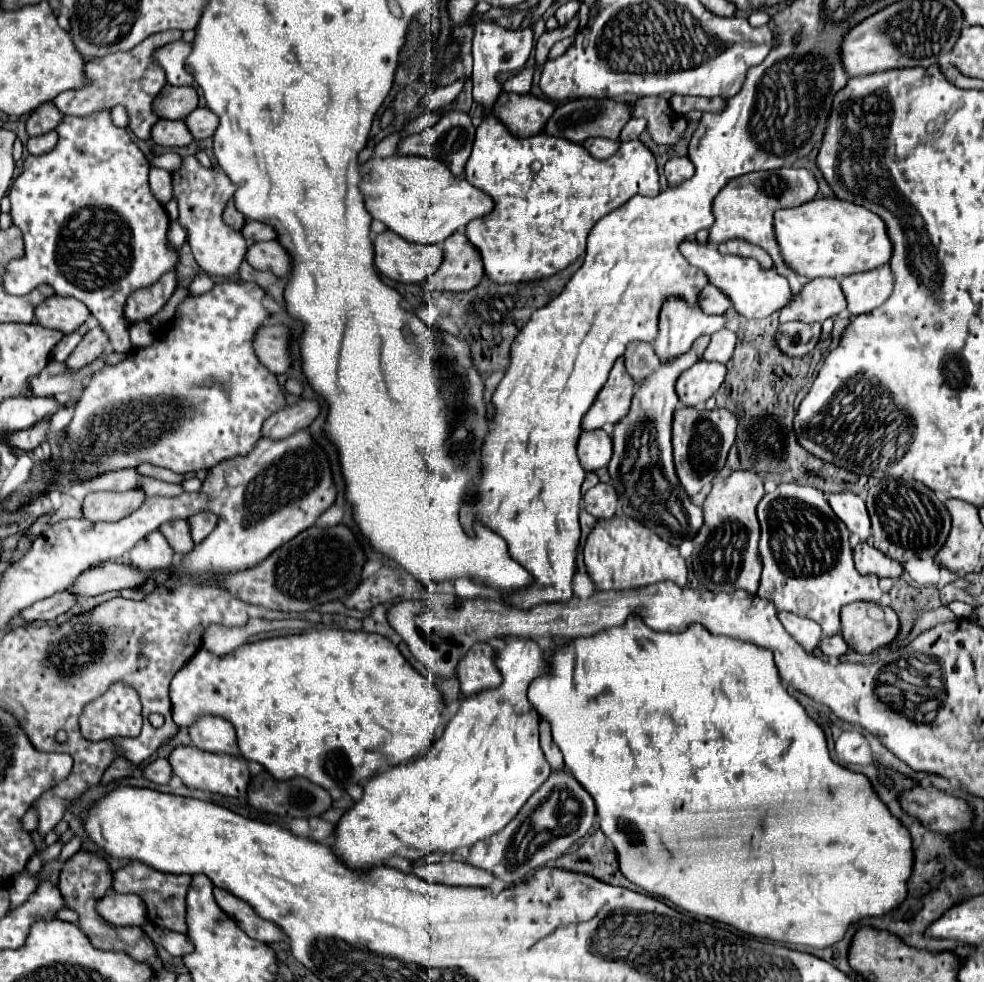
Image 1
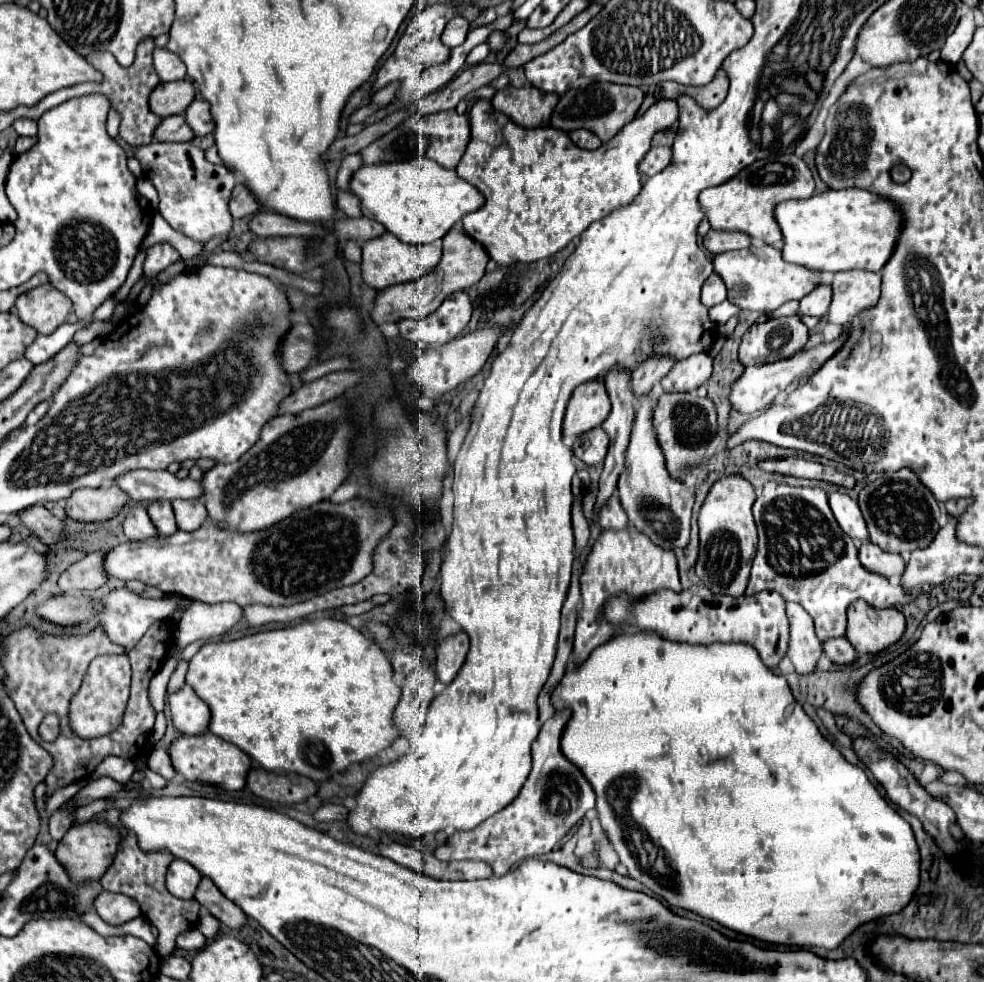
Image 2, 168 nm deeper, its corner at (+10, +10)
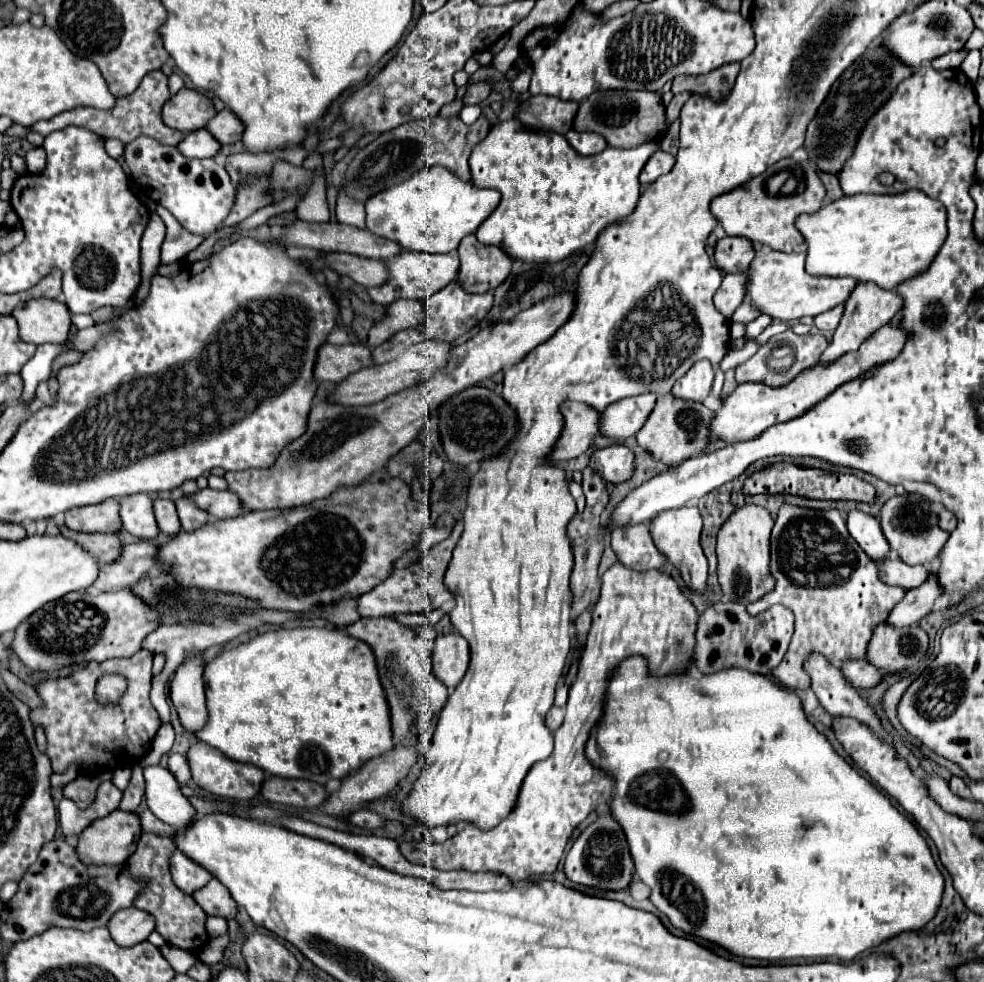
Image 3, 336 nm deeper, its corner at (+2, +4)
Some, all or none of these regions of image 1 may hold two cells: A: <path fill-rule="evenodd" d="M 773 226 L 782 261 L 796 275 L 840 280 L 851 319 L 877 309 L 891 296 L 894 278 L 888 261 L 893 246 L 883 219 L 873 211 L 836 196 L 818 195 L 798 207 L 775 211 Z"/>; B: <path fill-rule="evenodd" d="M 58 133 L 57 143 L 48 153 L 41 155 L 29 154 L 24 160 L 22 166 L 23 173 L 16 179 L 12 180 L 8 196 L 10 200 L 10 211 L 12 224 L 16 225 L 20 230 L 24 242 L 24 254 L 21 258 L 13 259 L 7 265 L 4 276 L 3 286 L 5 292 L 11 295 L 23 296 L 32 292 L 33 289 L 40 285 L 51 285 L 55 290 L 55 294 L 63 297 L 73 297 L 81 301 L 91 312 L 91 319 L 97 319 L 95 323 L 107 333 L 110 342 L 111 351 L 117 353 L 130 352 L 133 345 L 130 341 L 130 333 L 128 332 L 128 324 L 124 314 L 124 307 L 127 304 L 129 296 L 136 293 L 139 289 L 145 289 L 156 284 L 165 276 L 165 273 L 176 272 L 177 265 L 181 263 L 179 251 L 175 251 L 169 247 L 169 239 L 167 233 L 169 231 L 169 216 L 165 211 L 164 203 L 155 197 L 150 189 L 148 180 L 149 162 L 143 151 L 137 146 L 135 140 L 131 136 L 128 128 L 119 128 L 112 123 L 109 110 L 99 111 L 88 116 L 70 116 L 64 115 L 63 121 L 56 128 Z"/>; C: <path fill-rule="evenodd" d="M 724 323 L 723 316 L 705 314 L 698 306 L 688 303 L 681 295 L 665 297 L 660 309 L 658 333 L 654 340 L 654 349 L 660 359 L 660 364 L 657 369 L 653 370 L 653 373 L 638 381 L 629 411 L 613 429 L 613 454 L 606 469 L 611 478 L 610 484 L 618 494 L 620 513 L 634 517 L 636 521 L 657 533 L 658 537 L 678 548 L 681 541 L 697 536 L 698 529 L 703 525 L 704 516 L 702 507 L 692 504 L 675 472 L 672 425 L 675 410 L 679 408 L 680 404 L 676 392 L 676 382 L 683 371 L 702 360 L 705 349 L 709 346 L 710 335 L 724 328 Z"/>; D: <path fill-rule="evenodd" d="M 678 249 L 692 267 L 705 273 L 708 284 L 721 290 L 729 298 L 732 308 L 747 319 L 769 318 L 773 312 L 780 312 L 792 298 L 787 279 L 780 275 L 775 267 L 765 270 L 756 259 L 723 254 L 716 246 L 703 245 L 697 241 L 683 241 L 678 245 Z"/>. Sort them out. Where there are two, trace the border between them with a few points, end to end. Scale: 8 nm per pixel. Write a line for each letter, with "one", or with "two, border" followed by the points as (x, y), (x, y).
A: two, border (888, 262), (884, 262), (874, 268), (852, 272), (840, 280)
B: one
C: two, border (709, 336), (703, 333), (685, 352), (660, 362)
D: one

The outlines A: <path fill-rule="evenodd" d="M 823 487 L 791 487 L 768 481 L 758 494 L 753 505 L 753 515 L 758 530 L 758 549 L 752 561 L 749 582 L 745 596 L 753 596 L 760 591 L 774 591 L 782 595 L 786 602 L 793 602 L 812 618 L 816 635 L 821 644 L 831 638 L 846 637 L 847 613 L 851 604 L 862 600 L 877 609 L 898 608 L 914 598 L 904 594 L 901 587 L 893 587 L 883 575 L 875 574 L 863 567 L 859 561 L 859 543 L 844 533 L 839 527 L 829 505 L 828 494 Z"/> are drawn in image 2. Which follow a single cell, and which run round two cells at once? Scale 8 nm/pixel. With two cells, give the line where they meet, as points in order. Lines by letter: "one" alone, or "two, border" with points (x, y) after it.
A: one

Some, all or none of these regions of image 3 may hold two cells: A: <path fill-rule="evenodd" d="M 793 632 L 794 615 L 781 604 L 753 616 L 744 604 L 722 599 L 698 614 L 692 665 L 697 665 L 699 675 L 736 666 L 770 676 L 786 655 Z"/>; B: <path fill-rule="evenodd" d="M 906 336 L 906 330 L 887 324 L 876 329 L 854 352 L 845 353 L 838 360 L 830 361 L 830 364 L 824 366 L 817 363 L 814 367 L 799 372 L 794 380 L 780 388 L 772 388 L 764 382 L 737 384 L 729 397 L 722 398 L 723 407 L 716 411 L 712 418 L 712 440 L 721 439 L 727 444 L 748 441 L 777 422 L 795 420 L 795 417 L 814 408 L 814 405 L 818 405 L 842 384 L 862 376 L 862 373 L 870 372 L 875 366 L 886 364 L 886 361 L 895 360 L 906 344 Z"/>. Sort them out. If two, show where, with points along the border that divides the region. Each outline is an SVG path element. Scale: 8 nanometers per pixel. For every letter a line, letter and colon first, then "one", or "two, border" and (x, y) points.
A: one
B: one

